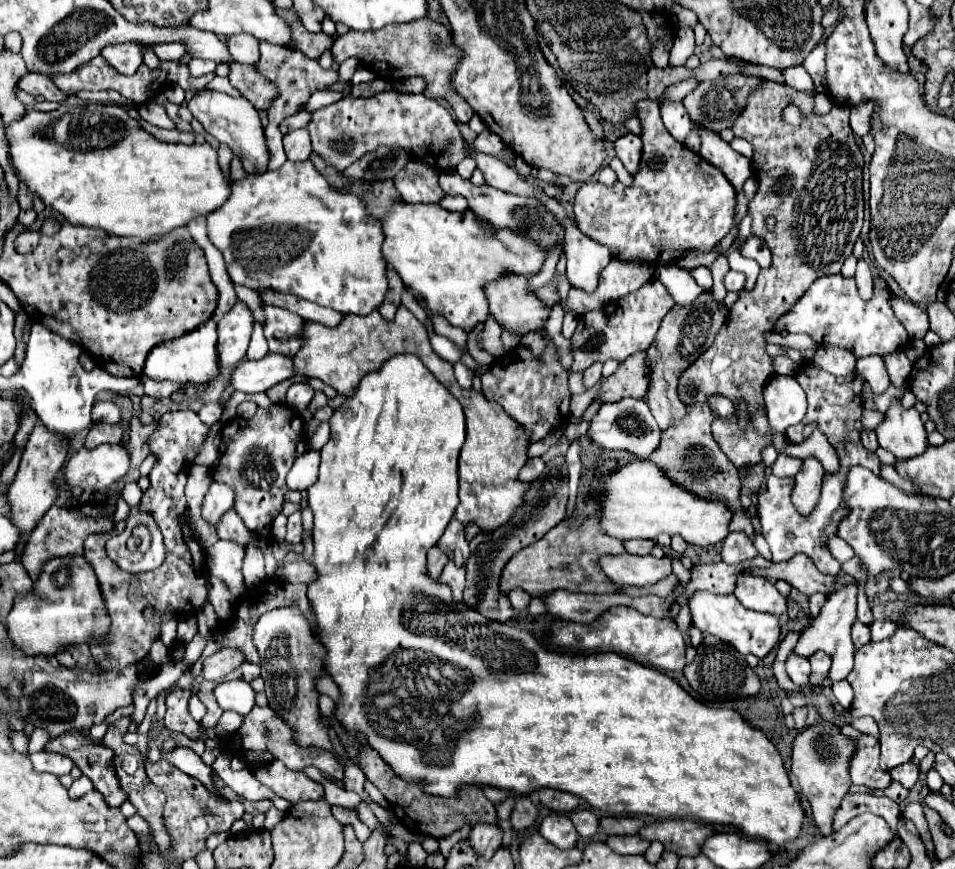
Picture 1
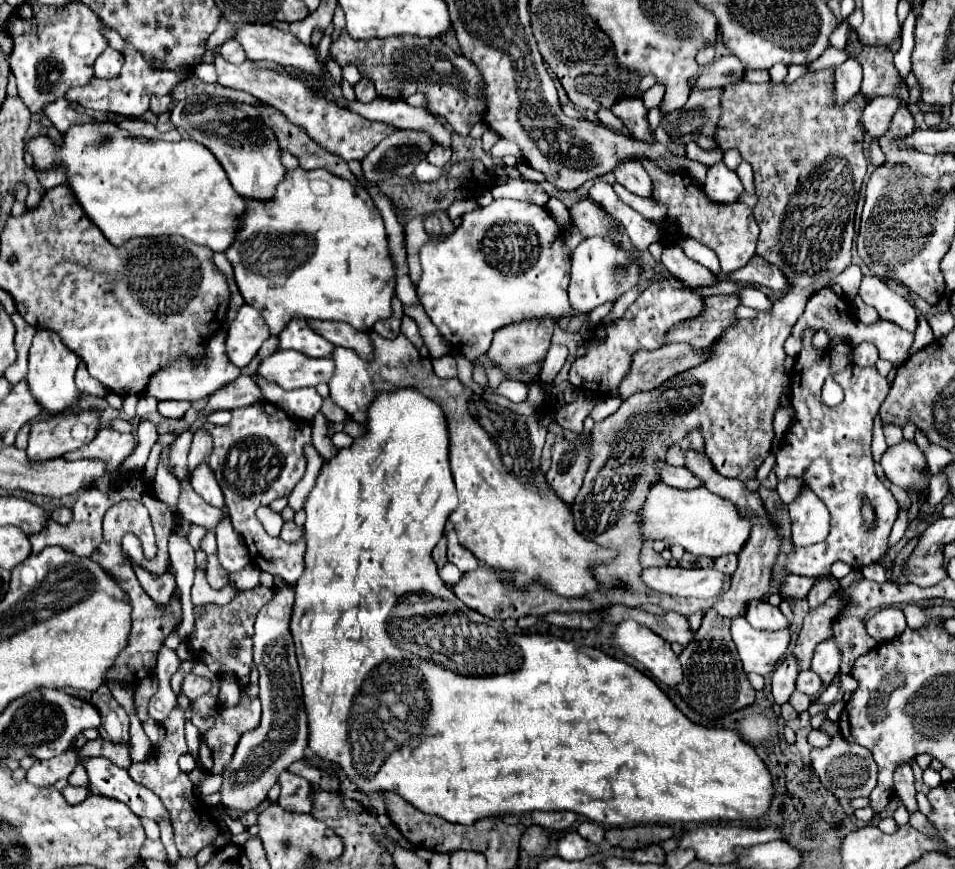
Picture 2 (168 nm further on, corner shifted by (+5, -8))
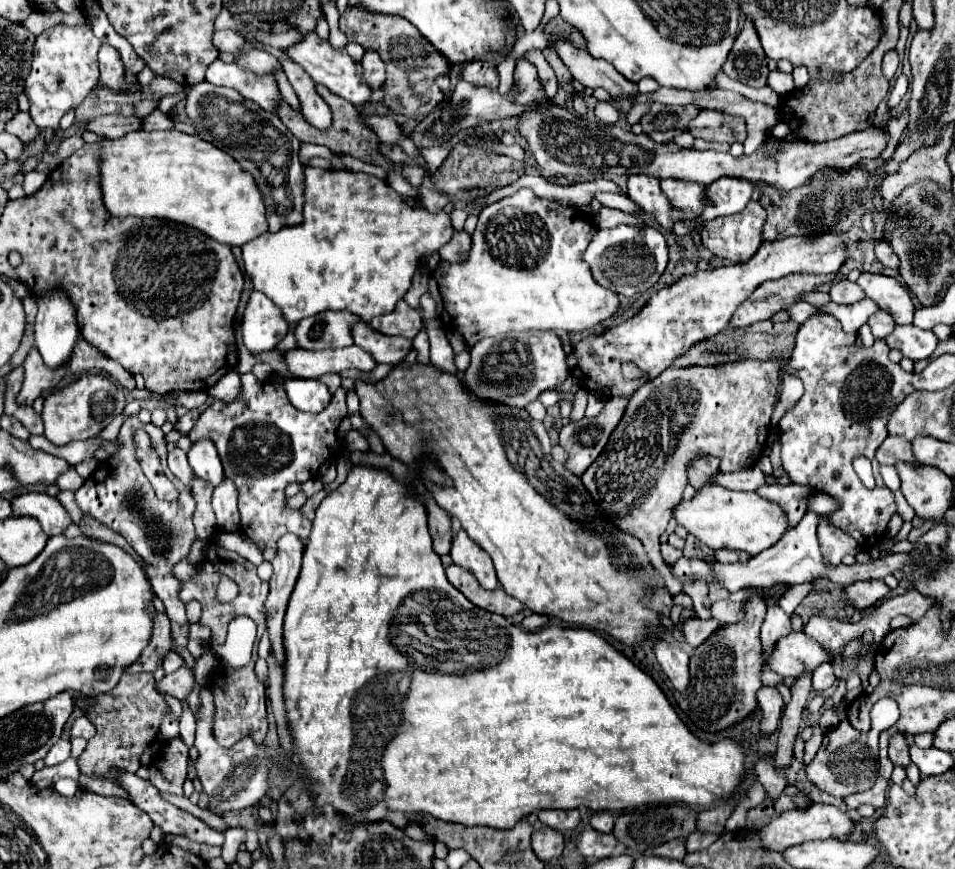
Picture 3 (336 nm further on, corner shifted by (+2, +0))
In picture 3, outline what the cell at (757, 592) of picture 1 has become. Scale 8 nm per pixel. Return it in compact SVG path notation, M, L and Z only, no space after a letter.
M771 605L767 607L767 615L765 621L761 625L761 643L765 651L771 651L775 641L783 635L791 633L791 621L789 615L779 607L779 605Z

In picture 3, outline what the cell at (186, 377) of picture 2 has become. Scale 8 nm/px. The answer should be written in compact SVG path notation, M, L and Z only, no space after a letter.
M281 379L281 387L285 389L289 401L299 409L299 411L309 411L309 413L321 413L327 403L331 401L331 393L327 387L317 379L317 381L307 381L307 379Z

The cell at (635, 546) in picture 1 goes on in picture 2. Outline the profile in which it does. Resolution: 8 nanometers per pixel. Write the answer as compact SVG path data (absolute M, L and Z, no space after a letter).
M644 545L642 553L640 553L640 563L642 563L644 567L664 567L668 561L662 559L662 555L656 553L650 545Z

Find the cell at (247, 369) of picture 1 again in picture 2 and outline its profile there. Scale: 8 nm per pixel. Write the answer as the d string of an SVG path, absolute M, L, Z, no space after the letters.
M276 351L266 357L258 367L262 377L278 383L282 389L316 387L318 383L328 383L334 373L332 359L312 359L296 351Z

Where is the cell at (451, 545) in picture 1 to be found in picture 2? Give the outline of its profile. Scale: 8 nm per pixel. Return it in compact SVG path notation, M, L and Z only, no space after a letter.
M452 529L446 533L446 537L448 537L448 561L454 563L462 573L478 569L478 559L458 543L458 537Z

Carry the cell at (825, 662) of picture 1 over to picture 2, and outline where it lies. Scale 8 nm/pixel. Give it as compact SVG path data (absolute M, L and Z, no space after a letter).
M834 637L826 639L826 643L818 643L814 649L812 671L820 673L824 685L830 685L840 669L840 647Z

